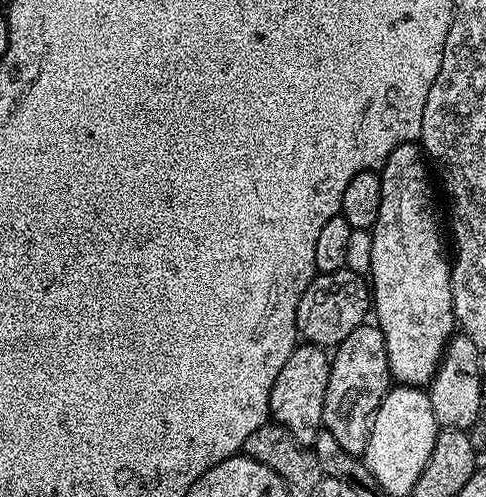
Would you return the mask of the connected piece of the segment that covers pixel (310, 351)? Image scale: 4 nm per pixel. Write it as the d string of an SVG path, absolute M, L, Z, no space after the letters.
M301 342L295 351L290 353L278 381L274 381L268 406L271 418L279 423L302 444L311 448L316 442L316 434L322 430L324 421L324 402L326 385L330 381L332 361L329 352L313 343Z

